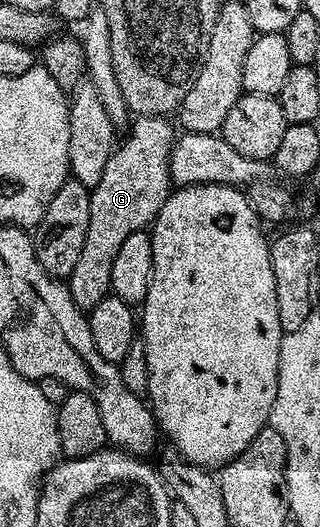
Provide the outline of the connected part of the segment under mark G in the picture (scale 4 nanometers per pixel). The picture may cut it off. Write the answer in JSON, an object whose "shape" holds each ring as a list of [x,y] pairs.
{"shape":[[[142,115],[135,122],[127,128],[128,136],[119,140],[110,161],[106,161],[102,181],[91,188],[86,242],[82,244],[74,273],[66,280],[74,301],[85,313],[111,292],[110,269],[114,269],[114,257],[118,257],[122,241],[126,241],[130,233],[151,228],[174,187],[168,168],[174,142],[169,120],[159,115]]]}

